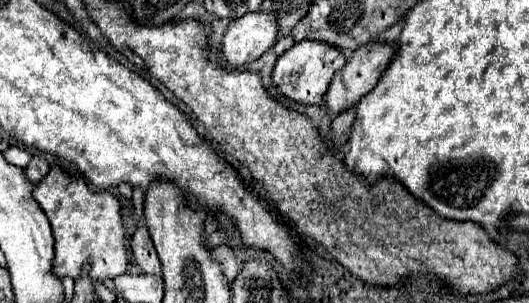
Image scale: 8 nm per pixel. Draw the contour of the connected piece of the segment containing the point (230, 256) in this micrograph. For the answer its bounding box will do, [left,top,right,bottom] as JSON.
[212,244,240,282]

